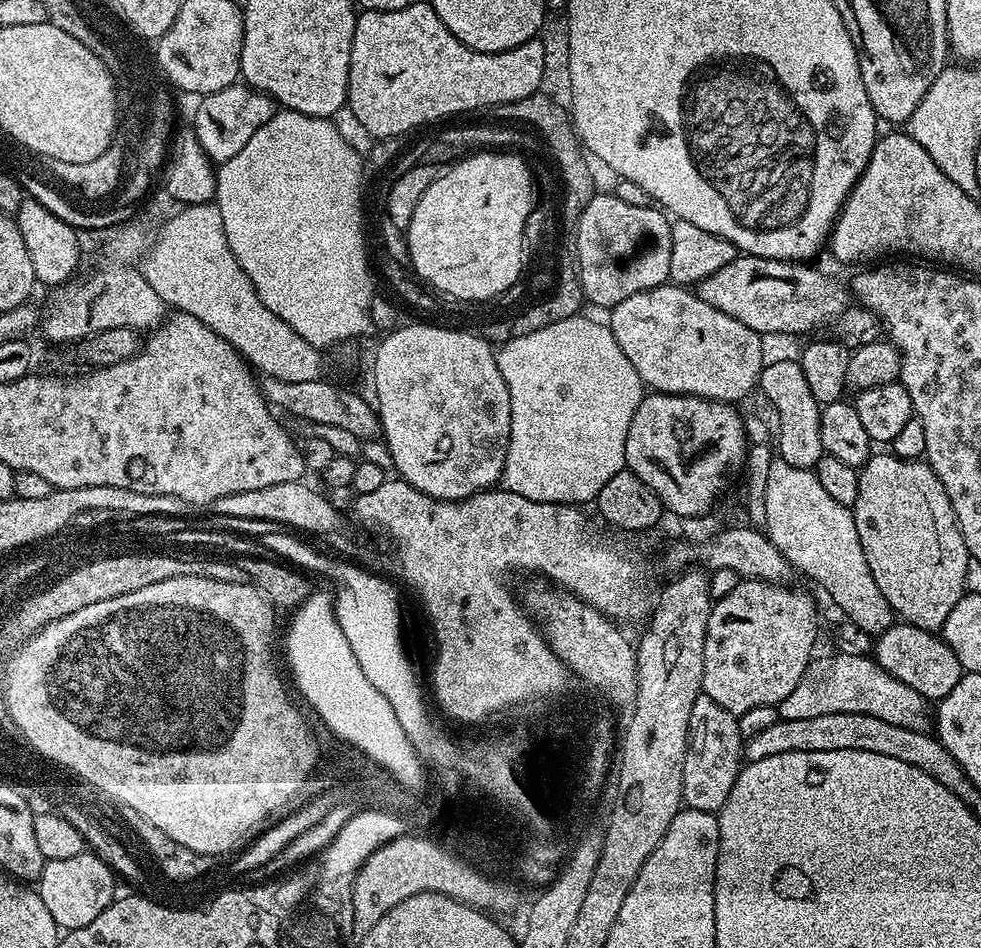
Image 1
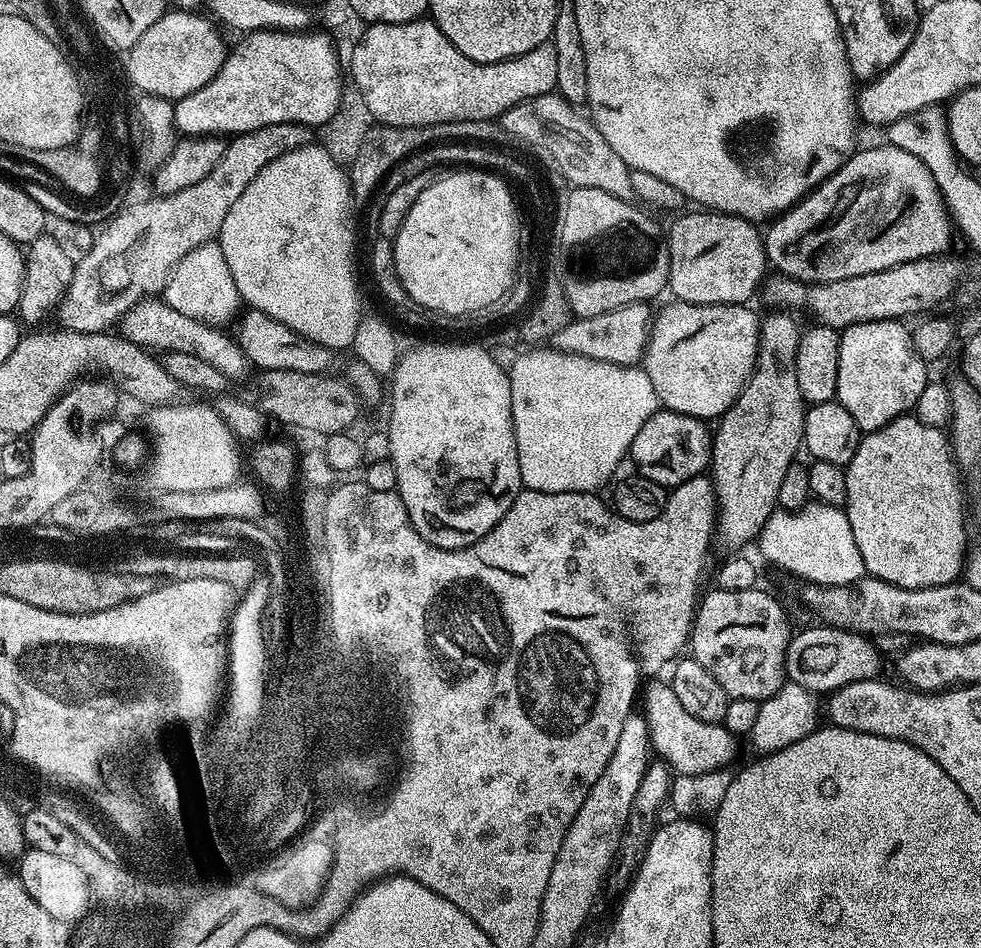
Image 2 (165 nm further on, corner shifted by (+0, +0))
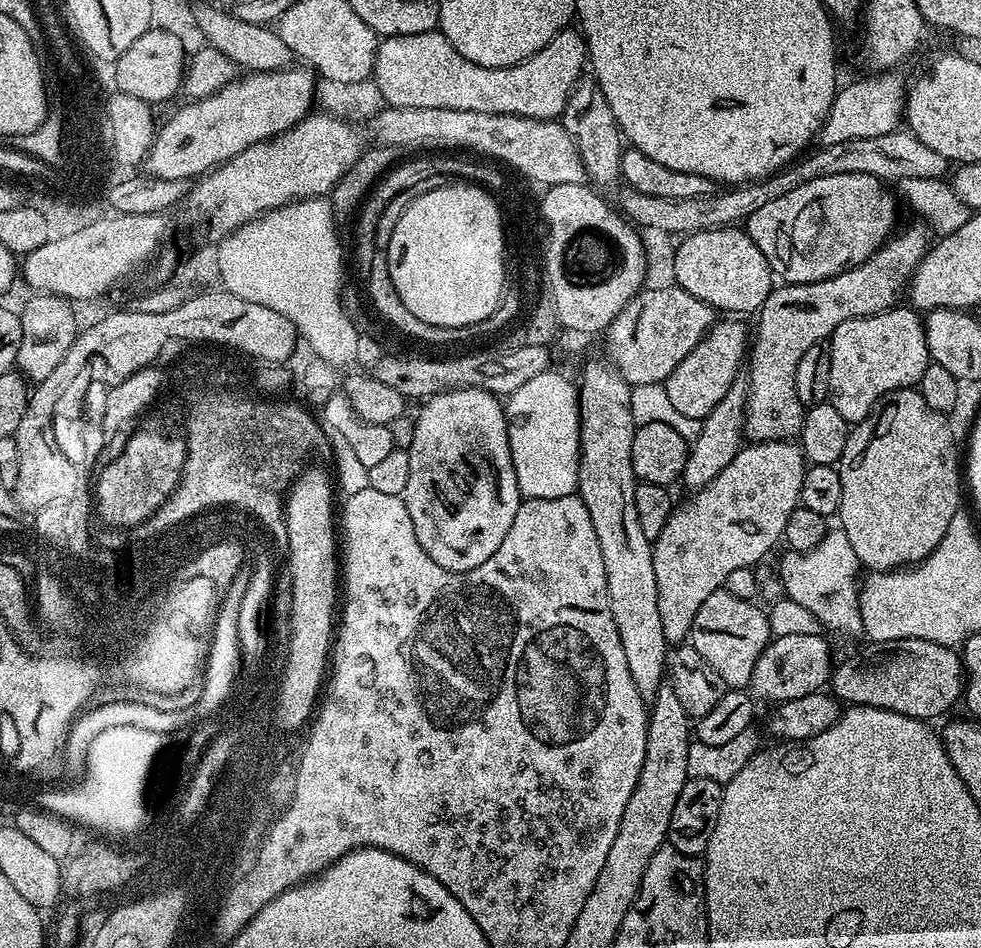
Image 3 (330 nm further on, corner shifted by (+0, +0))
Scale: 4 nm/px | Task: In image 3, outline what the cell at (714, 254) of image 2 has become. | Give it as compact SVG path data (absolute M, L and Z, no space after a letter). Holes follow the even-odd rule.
M743 227L704 229L701 232L685 235L679 242L681 244L677 246L676 253L672 256L672 272L676 275L675 283L678 287L694 294L694 298L702 298L702 302L706 302L720 314L759 313L760 307L772 293L774 277L772 267L766 262L766 254L762 254L762 250L754 246L754 242Z

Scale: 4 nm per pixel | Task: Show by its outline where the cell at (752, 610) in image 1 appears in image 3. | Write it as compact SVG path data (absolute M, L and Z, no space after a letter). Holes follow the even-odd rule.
M725 587L702 602L690 633L692 648L706 658L706 663L714 669L718 678L722 678L725 689L747 689L751 685L754 662L758 662L771 639L773 635L767 611L759 603L734 598L734 594L730 594Z

